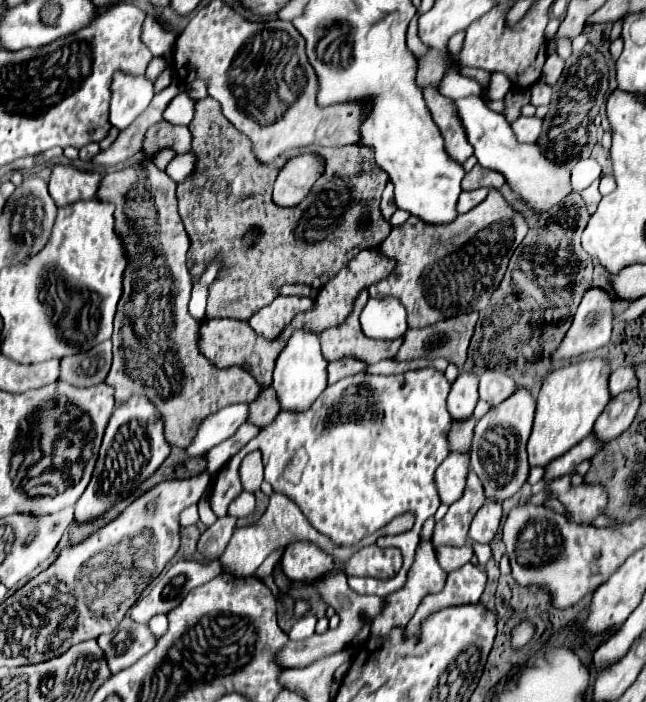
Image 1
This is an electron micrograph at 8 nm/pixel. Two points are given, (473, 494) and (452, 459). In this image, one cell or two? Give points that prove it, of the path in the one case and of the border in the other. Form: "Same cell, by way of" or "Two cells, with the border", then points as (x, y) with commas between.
Two cells, with the border (448, 507), (451, 504), (453, 504), (453, 502), (456, 502), (457, 500), (461, 499), (463, 490), (465, 489), (466, 477), (470, 467)

